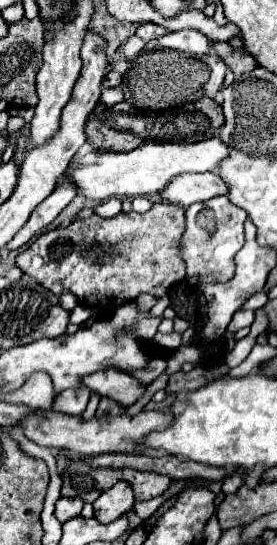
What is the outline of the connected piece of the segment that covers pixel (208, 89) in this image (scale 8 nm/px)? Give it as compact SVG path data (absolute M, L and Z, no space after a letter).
M143 50L129 66L123 76L125 100L139 110L169 110L203 96L215 98L219 92L227 66L217 54L207 54L203 58L183 56L175 50Z

